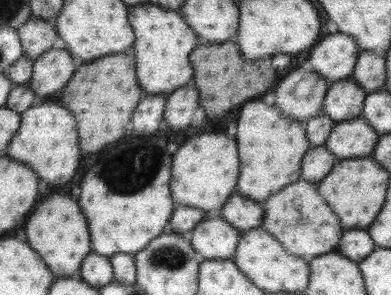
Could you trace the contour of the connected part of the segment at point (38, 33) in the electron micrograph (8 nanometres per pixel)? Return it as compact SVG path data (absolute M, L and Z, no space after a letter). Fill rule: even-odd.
M30 16L29 19L17 28L22 43L23 54L36 60L41 54L48 52L58 40L55 25L47 20Z

